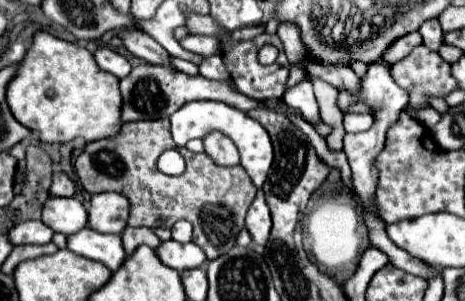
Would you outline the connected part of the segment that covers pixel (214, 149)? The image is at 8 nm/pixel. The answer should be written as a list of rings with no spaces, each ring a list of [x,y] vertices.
[[[214,132],[214,134],[206,136],[204,146],[206,146],[206,154],[216,164],[220,164],[220,166],[236,166],[236,164],[240,164],[238,148],[232,144],[232,140],[222,136],[220,132]]]

